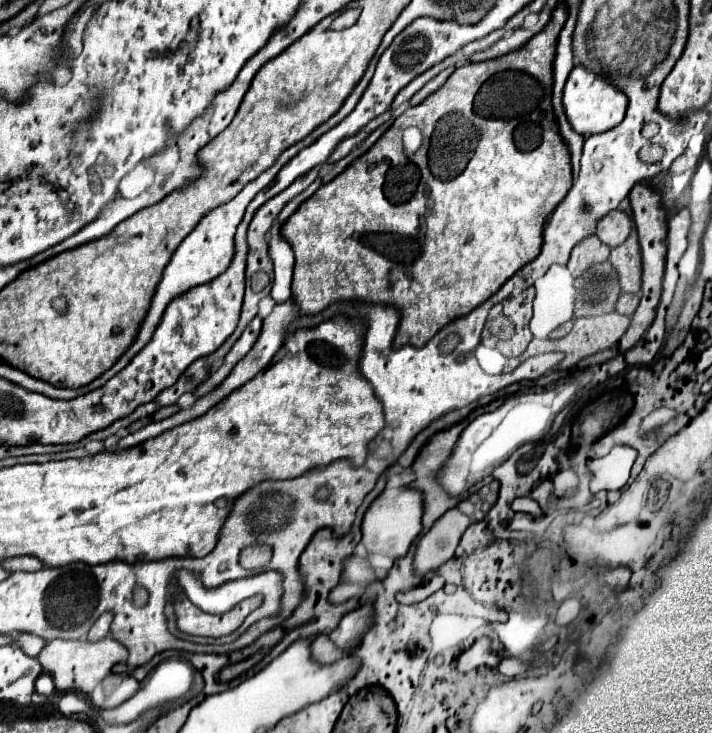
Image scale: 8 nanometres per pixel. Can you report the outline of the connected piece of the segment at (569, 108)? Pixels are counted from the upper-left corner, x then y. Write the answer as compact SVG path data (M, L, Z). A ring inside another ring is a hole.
M575 66L569 74L565 90L563 90L563 108L565 108L565 116L571 124L571 128L581 136L591 136L591 134L607 132L623 122L627 98L623 96L621 90L615 90L607 80L595 76L593 72L589 72L581 66Z

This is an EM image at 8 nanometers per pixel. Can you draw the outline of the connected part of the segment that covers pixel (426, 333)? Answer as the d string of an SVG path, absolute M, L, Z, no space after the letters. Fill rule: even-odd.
M557 6L553 10L551 22L545 26L545 30L539 32L537 36L533 36L523 48L519 48L519 50L515 50L507 56L501 56L497 60L457 68L449 76L449 80L437 92L433 92L423 104L413 106L407 112L403 112L393 122L393 126L375 142L375 146L367 154L357 158L345 172L341 172L329 184L323 184L309 200L305 200L297 208L297 212L283 224L281 236L289 242L289 246L295 252L295 270L293 270L293 284L291 284L293 296L291 298L299 306L301 316L319 314L321 310L325 310L327 306L331 306L335 302L349 302L349 300L393 306L401 314L399 328L397 328L397 334L395 334L395 340L393 340L393 348L401 348L405 344L421 348L443 326L447 326L447 322L453 322L455 318L465 316L467 312L471 312L473 308L483 304L487 298L491 298L517 270L521 270L525 264L529 264L541 252L545 220L557 208L557 204L567 196L567 192L571 190L571 158L567 154L567 146L563 146L563 140L559 138L559 130L555 130L555 118L551 118L553 56L555 56L557 38L559 38L559 32L561 32L565 20L567 20L567 10L563 10L563 6ZM407 126L417 126L425 136L421 148L413 156L405 156L405 152L403 152L401 132ZM421 218L425 218L427 230L425 230L425 238L419 244L419 256L415 260L415 250L395 250L395 234L413 242L415 234L419 234ZM403 266L411 266L411 278L409 280L403 276Z

